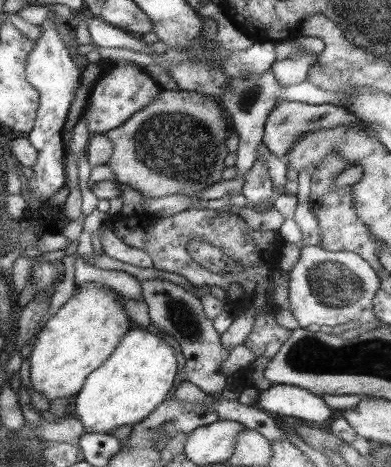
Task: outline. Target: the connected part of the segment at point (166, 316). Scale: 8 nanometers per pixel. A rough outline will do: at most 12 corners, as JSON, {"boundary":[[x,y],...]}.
{"boundary":[[163,279],[139,280],[151,322],[185,357],[186,380],[225,390],[229,356],[202,301]]}

